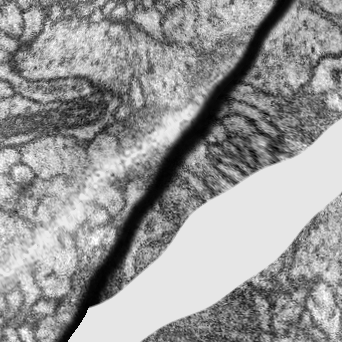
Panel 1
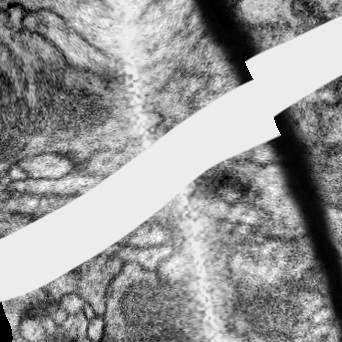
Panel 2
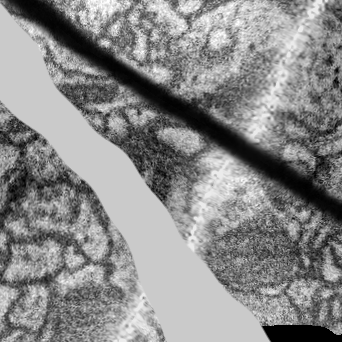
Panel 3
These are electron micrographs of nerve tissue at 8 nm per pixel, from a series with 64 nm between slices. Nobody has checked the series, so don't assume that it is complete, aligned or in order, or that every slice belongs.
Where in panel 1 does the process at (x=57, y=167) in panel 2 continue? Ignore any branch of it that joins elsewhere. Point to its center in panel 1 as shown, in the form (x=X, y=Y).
(x=21, y=175)

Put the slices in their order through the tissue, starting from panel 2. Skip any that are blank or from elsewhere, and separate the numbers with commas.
2, 1, 3

